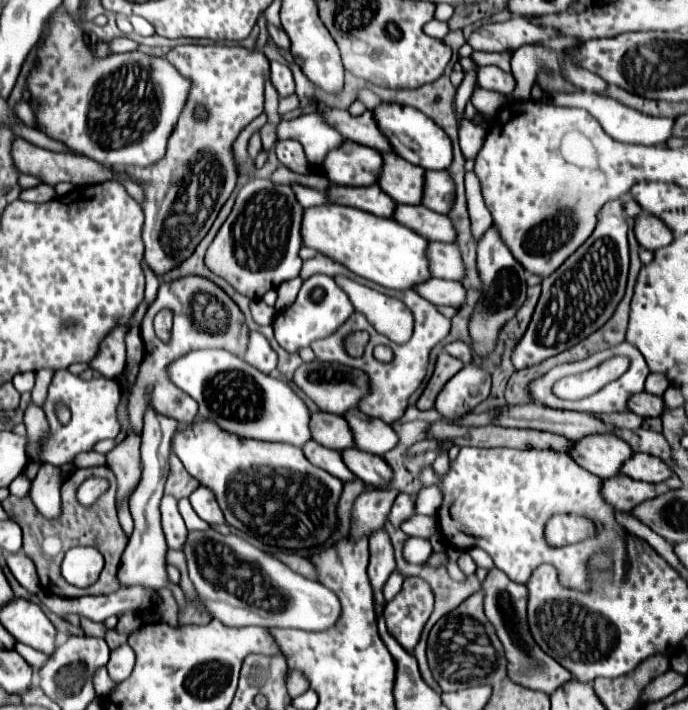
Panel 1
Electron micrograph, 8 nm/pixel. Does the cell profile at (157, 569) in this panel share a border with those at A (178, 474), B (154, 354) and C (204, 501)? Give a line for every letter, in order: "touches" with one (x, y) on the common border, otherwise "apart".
A: touches (168, 472)
B: touches (163, 414)
C: apart

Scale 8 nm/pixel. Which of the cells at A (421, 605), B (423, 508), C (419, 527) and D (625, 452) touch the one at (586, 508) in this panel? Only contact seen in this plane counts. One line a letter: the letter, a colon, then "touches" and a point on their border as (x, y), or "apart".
A: apart
B: touches (440, 494)
C: touches (436, 524)
D: touches (585, 468)

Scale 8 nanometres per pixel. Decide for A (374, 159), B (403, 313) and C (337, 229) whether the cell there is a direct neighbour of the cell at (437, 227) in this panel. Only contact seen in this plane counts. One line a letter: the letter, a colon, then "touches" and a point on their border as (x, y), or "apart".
A: apart
B: apart
C: touches (411, 229)

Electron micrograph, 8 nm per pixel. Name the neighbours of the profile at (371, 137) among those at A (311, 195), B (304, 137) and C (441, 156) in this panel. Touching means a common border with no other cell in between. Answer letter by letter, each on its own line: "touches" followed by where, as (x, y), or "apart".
A: apart
B: touches (330, 124)
C: touches (383, 132)

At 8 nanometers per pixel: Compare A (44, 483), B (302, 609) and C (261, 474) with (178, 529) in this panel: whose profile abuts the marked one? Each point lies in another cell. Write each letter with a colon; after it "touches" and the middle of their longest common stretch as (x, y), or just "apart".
A: apart
B: touches (184, 540)
C: apart

